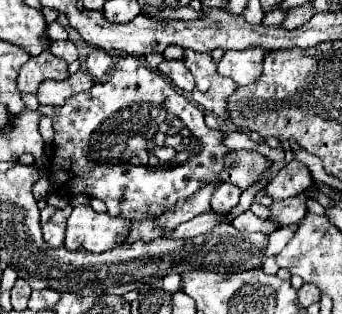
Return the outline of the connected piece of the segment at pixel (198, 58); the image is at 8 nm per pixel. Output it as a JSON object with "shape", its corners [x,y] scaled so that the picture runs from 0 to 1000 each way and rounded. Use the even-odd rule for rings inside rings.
{"shape":[[[541,159],[541,210],[570,242],[570,280],[558,312],[594,350],[623,357],[629,369],[670,382],[664,363],[664,312],[693,287],[693,268],[675,248],[652,248],[635,236],[635,204],[623,197],[611,166],[564,166]]]}

